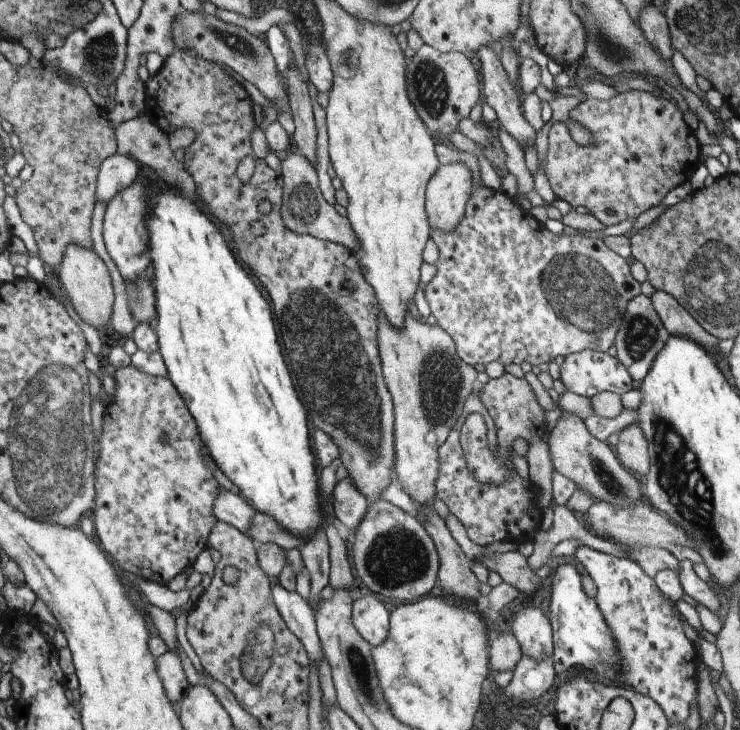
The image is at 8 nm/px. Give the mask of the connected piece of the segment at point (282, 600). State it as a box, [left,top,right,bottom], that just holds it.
[271,584,323,666]

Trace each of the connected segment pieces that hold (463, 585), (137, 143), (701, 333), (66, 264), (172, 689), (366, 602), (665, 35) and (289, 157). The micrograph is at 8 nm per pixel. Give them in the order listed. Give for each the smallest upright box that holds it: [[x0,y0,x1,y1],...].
[[418,507,481,604],[115,116,196,198],[651,291,721,355],[55,243,115,327],[157,651,190,702],[352,594,390,646],[638,3,674,62],[279,150,357,252]]

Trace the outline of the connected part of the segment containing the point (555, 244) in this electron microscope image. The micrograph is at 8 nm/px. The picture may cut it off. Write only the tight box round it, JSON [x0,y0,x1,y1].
[424,179,641,367]

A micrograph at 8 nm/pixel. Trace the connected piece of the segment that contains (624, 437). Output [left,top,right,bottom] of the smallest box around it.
[616,424,651,477]

